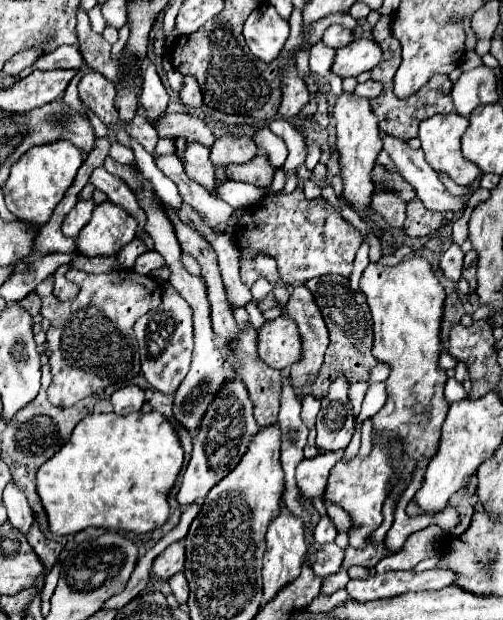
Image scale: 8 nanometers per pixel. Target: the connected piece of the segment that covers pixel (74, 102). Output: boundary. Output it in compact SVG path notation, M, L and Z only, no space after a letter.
M84 67L81 68L78 73L73 77L73 79L70 81L68 87L65 90L65 94L63 97L63 101L70 106L71 108L76 109L77 111L79 111L79 113L87 118L87 115L84 111L83 108L83 104L82 101L79 98L79 94L78 94L78 90L77 90L77 86L78 83L80 81L80 79L88 72L90 72L91 70Z

